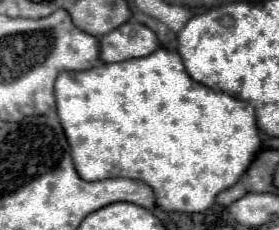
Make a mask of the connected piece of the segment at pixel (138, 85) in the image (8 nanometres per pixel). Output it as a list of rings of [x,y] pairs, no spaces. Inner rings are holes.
[[[163,47],[139,59],[103,63],[85,71],[61,71],[55,81],[55,99],[79,177],[85,181],[107,177],[145,181],[155,189],[157,205],[163,211],[205,213],[213,205],[215,195],[235,185],[261,149],[255,107],[193,81],[179,53]]]

